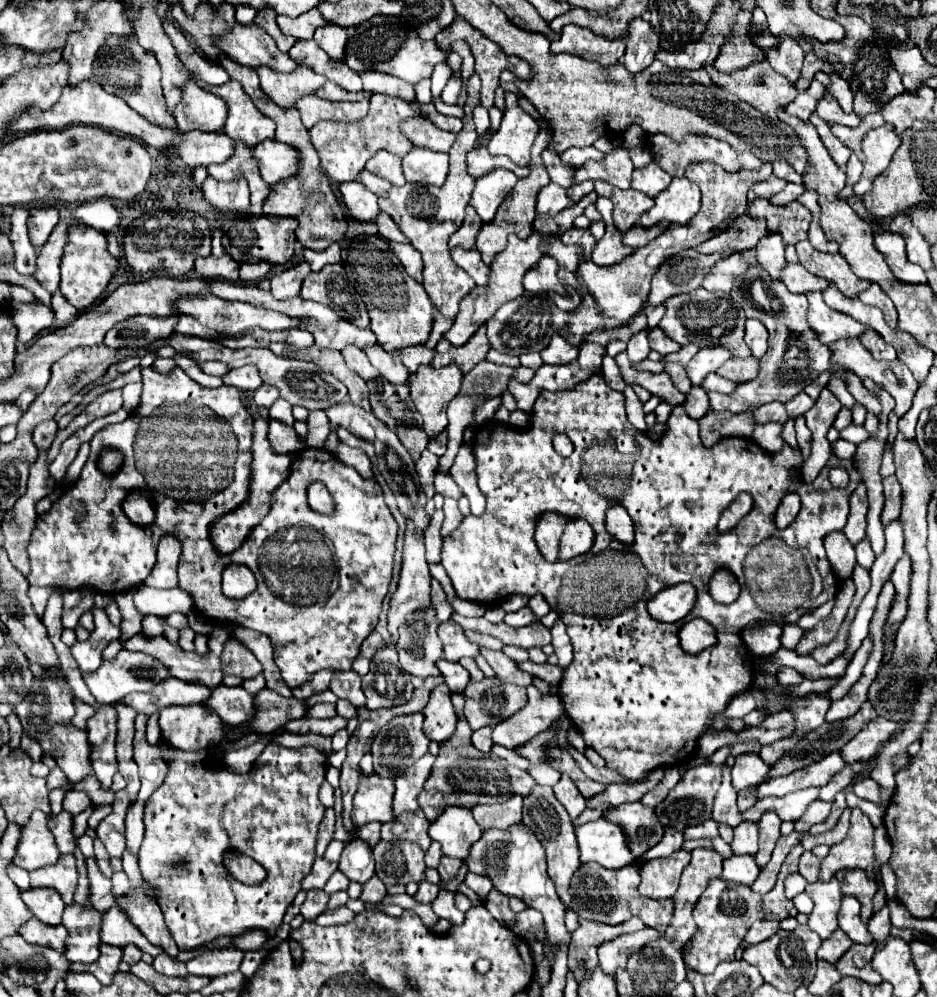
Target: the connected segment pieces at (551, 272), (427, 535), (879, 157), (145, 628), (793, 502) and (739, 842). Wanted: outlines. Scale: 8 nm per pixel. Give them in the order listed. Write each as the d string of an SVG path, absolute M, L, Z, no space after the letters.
M542 256L540 262L530 268L524 276L524 288L530 292L546 292L554 290L558 294L566 294L560 278L558 278L558 262L552 256Z
M436 510L432 520L430 520L430 526L426 528L424 532L424 542L426 542L426 560L428 564L434 564L440 560L440 548L442 548L442 538L440 538L440 526L442 526L442 520L444 520L444 512L442 510Z
M892 124L874 128L864 136L864 142L862 142L862 152L866 154L864 174L860 182L854 186L854 192L858 196L868 194L872 190L874 178L880 176L888 168L898 146L900 146L900 136L894 132Z
M144 616L142 620L142 632L148 636L148 638L156 638L158 634L162 636L164 634L164 626L162 620L158 616Z
M788 493L782 499L774 520L779 529L789 526L797 516L801 508L800 497L797 493Z
M742 822L734 828L734 840L732 840L734 854L756 854L758 852L758 824L754 822Z

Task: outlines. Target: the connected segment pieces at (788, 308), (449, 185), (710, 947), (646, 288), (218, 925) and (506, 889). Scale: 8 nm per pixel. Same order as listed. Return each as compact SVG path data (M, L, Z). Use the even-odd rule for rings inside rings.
M762 266L750 268L742 280L738 280L736 288L730 292L738 304L746 310L748 318L760 320L768 332L768 352L760 358L760 372L754 380L740 384L732 394L722 396L720 406L730 412L744 412L746 408L758 408L768 402L790 402L802 386L816 378L822 372L834 370L834 378L846 380L848 368L840 364L832 364L832 350L818 340L818 334L808 326L808 298L804 294L792 294L780 280L770 280L768 272Z
M476 74L468 78L466 90L468 90L468 98L466 98L466 106L464 106L466 108L464 128L458 132L456 142L448 152L450 170L448 170L448 178L446 178L444 186L436 188L436 186L410 184L410 182L406 182L404 186L394 186L386 180L378 178L370 170L362 170L360 178L358 178L358 182L362 182L370 192L374 192L378 196L380 212L390 214L392 220L402 228L402 232L406 234L410 244L422 254L422 262L424 262L422 284L424 284L432 304L448 318L454 318L458 314L458 302L476 286L474 280L470 276L466 276L466 272L454 264L454 260L450 258L450 246L448 246L448 238L460 228L460 224L464 220L464 208L466 208L466 202L470 202L470 194L474 190L474 178L470 178L466 172L466 154L472 148L476 148L476 140L478 140L476 126L472 122L472 110L474 110L474 106L480 104L480 78Z
M798 844L798 846L794 846L790 850L790 856L786 856L786 860L782 864L782 870L778 874L776 886L764 896L756 894L750 886L726 882L722 878L712 878L710 880L706 892L700 896L700 900L698 900L698 904L694 908L694 920L696 920L698 930L690 940L690 952L684 954L684 964L686 964L688 970L696 970L700 974L710 974L710 972L714 972L714 968L720 962L734 960L736 948L740 946L740 942L744 940L748 928L756 920L760 920L760 918L784 920L784 918L790 918L790 916L798 914L792 900L788 900L784 896L784 878L798 872L798 860L800 860L802 852L804 852L802 844Z
M708 162L692 164L686 170L686 178L690 178L702 190L702 208L700 208L700 212L684 226L670 224L662 236L658 236L650 244L634 250L620 264L598 266L592 260L580 262L578 282L582 286L582 290L590 292L598 300L598 306L602 308L602 312L606 316L616 318L618 322L626 322L636 312L640 312L642 302L650 294L650 280L656 274L656 270L660 268L660 264L664 264L668 258L672 258L674 254L678 254L686 248L694 248L702 242L714 238L716 234L726 230L738 216L746 214L746 208L748 208L748 196L746 194L748 194L748 190L756 182L766 180L770 176L770 172L772 172L770 164L764 164L762 170L744 170L744 172L734 172L734 174L728 174L722 168L718 168L716 164L708 164Z
M162 740L158 746L162 748L162 758L166 758L170 772L144 806L146 832L138 852L138 863L142 877L156 888L158 904L174 942L180 950L192 950L214 938L236 938L248 930L264 930L266 936L272 938L316 858L318 824L326 810L318 800L318 790L326 776L326 756L318 754L308 762L298 762L288 754L304 754L304 750L266 744L264 752L254 762L254 768L248 774L238 776L222 770L216 760L210 764L208 750L178 752L168 748ZM224 848L238 848L262 864L268 874L266 880L256 886L246 886L234 878L222 876ZM180 860L186 862L182 868Z
M514 824L512 828L506 830L484 830L482 838L472 846L470 856L466 858L466 864L472 872L484 874L494 882L494 888L508 896L518 896L528 902L528 906L536 908L544 916L544 930L546 930L546 940L544 940L545 959L554 964L556 960L556 950L562 946L568 946L572 940L572 934L564 926L564 912L566 906L558 898L554 882L546 874L546 858L544 858L544 848L538 844L538 838L530 828L524 824Z

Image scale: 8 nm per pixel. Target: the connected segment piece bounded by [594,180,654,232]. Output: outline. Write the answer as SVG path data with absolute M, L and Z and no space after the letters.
M596 180L594 186L596 186L598 196L606 196L614 202L614 224L622 232L626 232L628 228L638 224L638 218L654 206L654 200L650 196L646 196L634 188L620 190L602 180Z

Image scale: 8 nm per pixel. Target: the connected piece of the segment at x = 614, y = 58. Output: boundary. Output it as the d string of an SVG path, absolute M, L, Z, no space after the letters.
M568 24L562 28L560 38L552 40L552 52L566 52L590 62L598 62L602 66L614 66L624 56L624 40L608 40L602 36L594 36L586 28Z

